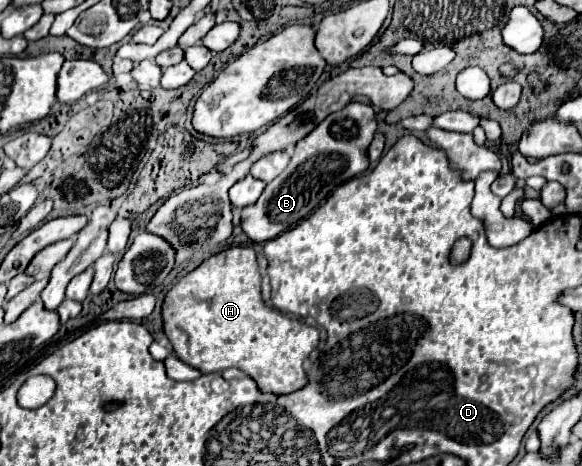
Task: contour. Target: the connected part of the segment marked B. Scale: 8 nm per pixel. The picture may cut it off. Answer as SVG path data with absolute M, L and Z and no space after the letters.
M352 102L340 112L326 116L318 128L310 132L308 138L296 144L294 156L286 170L266 184L260 200L242 210L242 230L254 242L266 242L274 236L294 228L298 222L306 220L330 192L342 182L362 174L368 168L368 144L376 132L376 114L370 106Z

